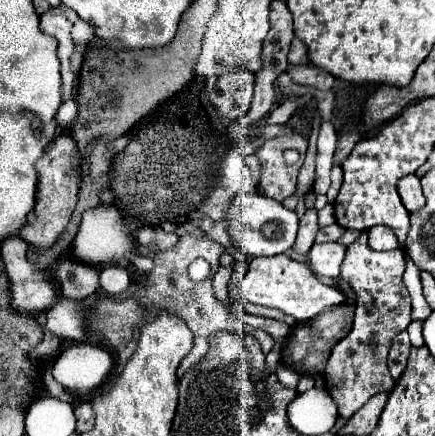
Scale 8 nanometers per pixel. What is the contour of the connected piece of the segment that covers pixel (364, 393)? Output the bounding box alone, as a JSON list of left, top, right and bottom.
[325,230,411,418]

